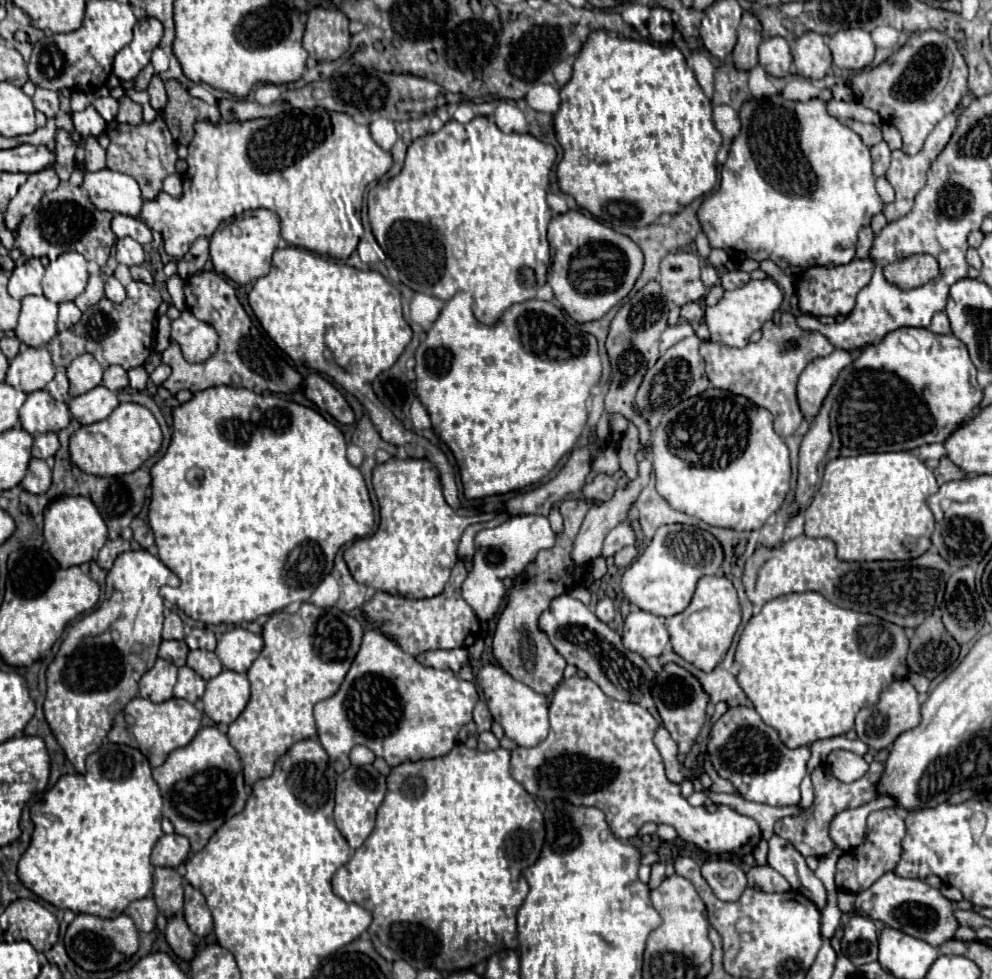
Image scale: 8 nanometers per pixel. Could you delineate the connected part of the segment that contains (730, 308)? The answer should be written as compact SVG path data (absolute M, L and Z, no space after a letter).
M766 277L764 281L748 281L746 285L734 291L724 291L724 297L716 305L706 307L704 323L710 329L710 341L728 347L738 347L738 349L746 347L750 335L762 329L762 325L772 319L774 311L780 309L782 299L784 299L782 289L770 277Z

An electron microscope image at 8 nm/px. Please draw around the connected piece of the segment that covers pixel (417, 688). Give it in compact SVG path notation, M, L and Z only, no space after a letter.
M368 629L338 693L332 695L328 701L320 701L316 705L314 719L318 727L318 739L330 755L330 765L336 769L336 773L342 773L350 767L348 753L354 745L366 745L390 767L398 767L404 761L420 761L448 755L456 745L458 731L472 721L472 709L476 701L478 691L474 683L462 681L458 673L452 673L450 669L438 671L422 665L414 655L402 651L402 647L396 645L392 639L388 639L380 631Z

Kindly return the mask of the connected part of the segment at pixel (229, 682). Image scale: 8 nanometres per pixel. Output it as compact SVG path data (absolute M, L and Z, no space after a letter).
M224 669L220 675L216 675L206 683L202 703L204 713L214 723L230 725L246 709L248 699L250 699L250 683L246 673L234 673Z

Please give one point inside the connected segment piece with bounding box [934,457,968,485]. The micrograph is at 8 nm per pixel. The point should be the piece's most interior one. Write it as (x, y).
(947, 471)

